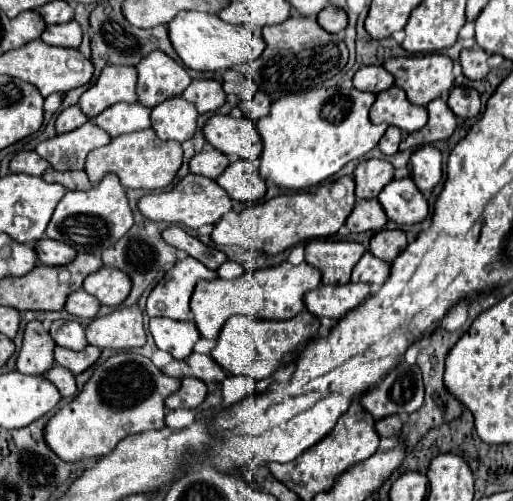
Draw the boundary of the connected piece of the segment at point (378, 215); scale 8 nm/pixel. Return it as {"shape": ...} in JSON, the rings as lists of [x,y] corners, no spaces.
{"shape":[[[359,199],[345,221],[349,231],[353,233],[381,231],[385,223],[387,223],[387,215],[377,199]]]}

